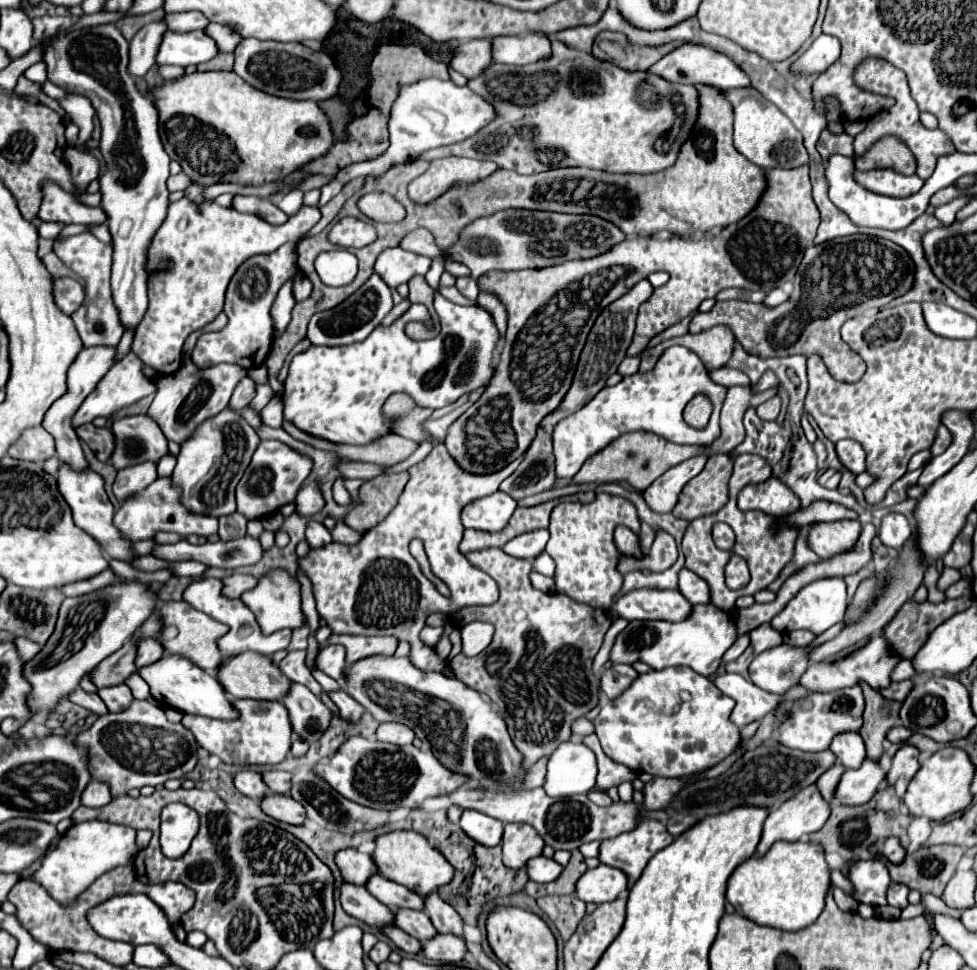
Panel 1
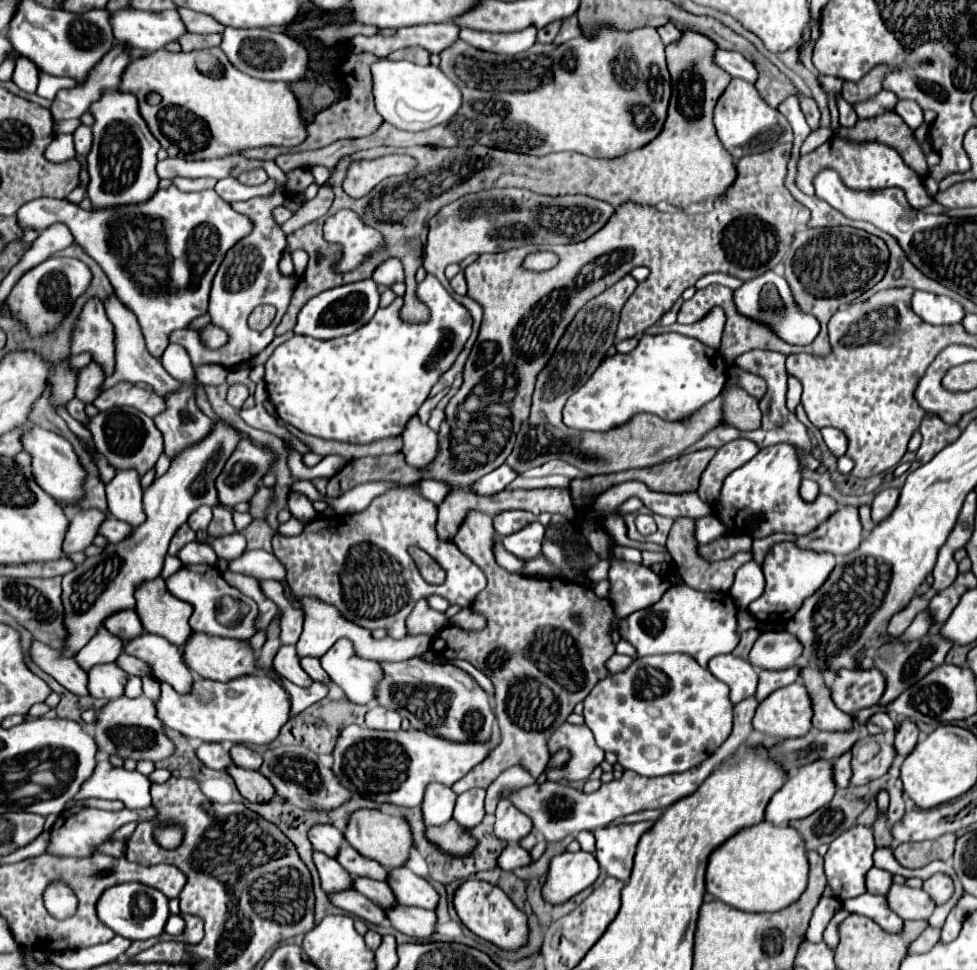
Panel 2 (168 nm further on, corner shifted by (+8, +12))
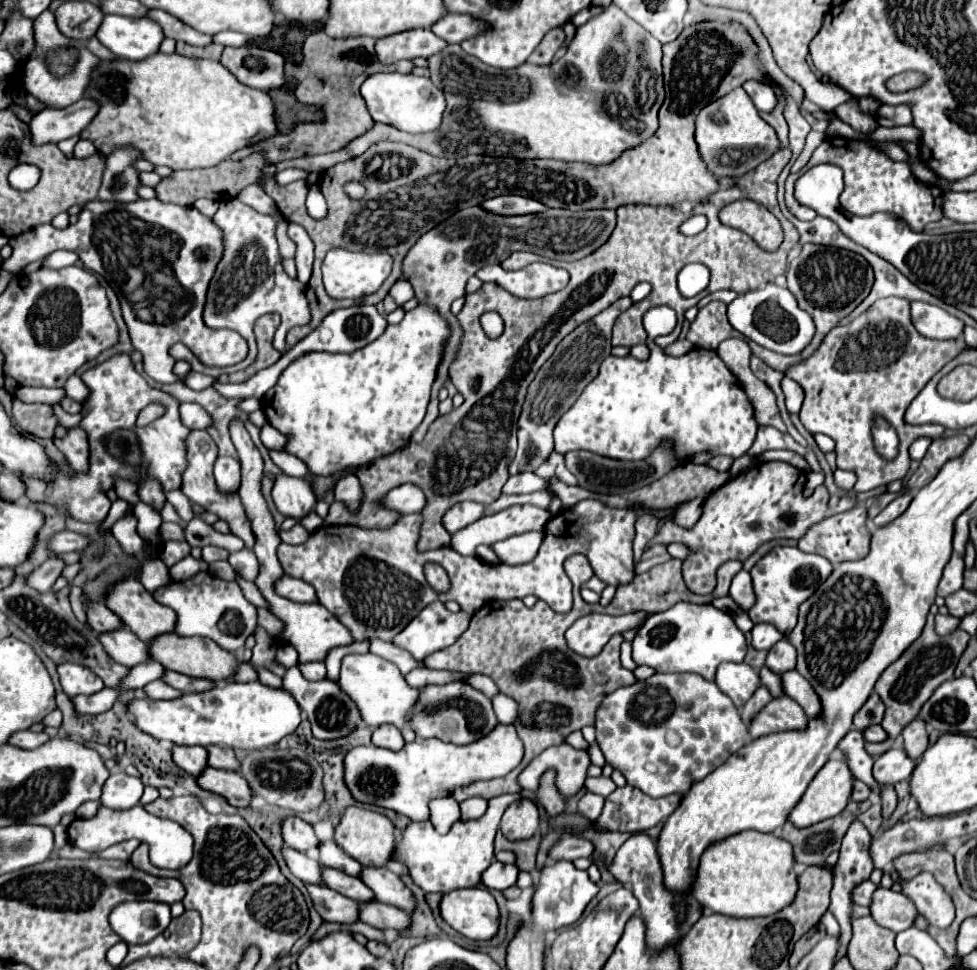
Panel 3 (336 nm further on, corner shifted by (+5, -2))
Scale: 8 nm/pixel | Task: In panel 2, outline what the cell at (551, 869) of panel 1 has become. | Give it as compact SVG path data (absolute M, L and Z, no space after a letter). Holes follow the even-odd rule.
M508 844L504 852L500 854L500 862L498 862L502 870L514 870L514 868L522 868L528 864L532 864L530 852L524 850L520 844Z

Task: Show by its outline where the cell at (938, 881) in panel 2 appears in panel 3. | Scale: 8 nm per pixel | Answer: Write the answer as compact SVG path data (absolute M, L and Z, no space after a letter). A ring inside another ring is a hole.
M921 872L909 882L901 882L903 894L913 900L915 908L937 928L949 928L955 920L955 906L951 896L939 888L931 872Z

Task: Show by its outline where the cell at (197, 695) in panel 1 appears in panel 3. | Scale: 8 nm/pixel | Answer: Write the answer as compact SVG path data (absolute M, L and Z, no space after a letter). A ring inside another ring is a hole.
M121 626L113 632L103 632L99 634L99 642L105 646L107 654L123 664L123 666L129 666L133 668L135 664L141 664L145 660L149 660L149 654L147 654L147 648L149 644L139 640L129 628Z

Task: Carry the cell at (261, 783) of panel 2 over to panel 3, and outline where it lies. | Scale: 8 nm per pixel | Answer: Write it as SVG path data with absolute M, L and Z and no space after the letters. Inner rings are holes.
M207 766L195 780L199 788L223 796L231 806L247 806L253 794L247 788L247 782L233 770L217 770Z

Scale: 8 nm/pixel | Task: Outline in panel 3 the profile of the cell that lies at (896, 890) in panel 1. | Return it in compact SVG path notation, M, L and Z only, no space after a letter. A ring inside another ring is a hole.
M863 880L861 884L857 884L853 890L851 890L851 898L855 904L861 904L861 906L869 906L871 904L871 892L875 892L875 884L871 880Z

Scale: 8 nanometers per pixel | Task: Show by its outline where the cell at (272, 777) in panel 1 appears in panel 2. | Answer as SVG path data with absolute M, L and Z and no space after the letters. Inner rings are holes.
M232 746L230 748L230 754L232 754L232 760L236 766L240 768L248 768L248 770L260 770L262 766L262 756L246 746Z

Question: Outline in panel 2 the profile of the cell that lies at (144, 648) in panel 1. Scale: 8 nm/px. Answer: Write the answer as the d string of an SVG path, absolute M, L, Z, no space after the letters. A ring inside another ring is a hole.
M122 610L120 614L112 614L112 618L108 618L108 622L104 622L104 626L108 632L118 636L122 640L122 644L130 642L132 638L138 638L144 632L136 610Z

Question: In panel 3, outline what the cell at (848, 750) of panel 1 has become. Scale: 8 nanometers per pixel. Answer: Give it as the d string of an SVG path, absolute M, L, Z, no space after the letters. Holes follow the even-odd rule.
M797 670L783 672L779 678L781 678L781 688L783 688L785 696L793 698L805 710L805 714L809 718L819 716L819 712L821 712L819 696L815 694L815 690L811 688L811 684Z

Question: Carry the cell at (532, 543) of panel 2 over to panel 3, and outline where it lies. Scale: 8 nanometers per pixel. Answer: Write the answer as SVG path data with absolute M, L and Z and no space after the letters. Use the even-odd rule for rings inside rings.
M525 532L525 534L495 542L491 548L501 562L523 564L535 558L535 552L539 550L541 540L543 540L543 532Z

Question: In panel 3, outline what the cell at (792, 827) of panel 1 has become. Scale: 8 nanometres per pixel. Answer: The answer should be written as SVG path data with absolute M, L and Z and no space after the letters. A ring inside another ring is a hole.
M831 758L831 760L817 772L817 776L813 778L813 782L807 786L807 792L803 794L801 802L791 810L789 820L791 820L797 828L807 828L807 826L817 824L817 822L821 822L821 820L827 820L827 818L837 816L837 814L847 806L847 802L849 802L849 798L851 798L853 780L855 780L855 776L851 774L847 762L841 760L841 758Z

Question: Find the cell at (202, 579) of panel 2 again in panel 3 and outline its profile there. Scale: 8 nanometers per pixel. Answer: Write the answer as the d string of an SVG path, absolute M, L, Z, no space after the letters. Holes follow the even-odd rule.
M197 572L195 576L167 584L153 592L153 598L175 610L175 634L179 636L203 636L217 642L221 648L229 652L237 652L243 648L247 636L253 634L257 626L255 606L247 602L239 584L235 580L221 580L211 572Z

